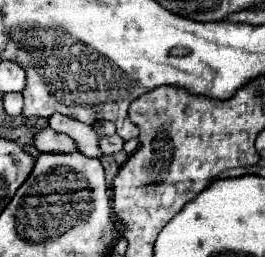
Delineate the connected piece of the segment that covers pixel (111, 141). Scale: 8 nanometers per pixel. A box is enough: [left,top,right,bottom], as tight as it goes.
[100,134,124,154]

